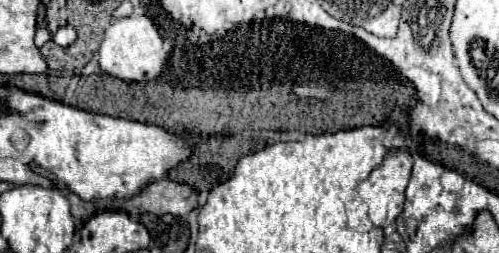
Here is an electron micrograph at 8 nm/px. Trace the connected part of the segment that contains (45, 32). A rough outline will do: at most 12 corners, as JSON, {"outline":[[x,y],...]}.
{"outline":[[42,18],[36,28],[36,46],[44,46],[52,32]]}

